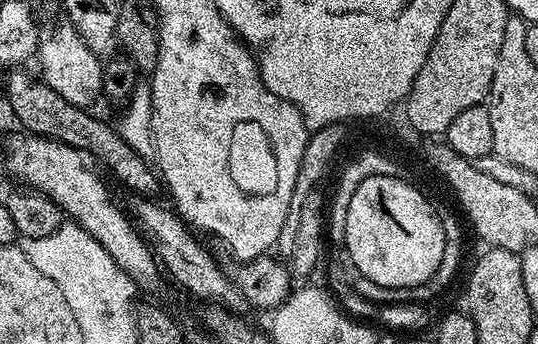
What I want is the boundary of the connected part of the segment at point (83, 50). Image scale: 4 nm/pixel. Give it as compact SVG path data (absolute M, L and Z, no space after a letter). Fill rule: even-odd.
M68 21L55 23L52 27L44 26L39 32L39 50L37 60L43 70L42 82L53 89L53 93L61 93L69 105L77 105L84 109L94 108L95 102L100 102L103 93L104 60L85 41L81 41L81 33L73 29Z

